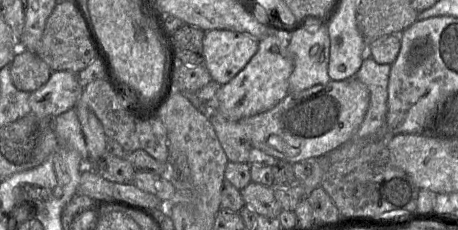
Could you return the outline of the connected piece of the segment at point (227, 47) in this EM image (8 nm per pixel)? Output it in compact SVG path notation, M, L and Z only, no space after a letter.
M229 30L204 31L204 66L212 81L224 85L232 80L258 50L259 40Z

